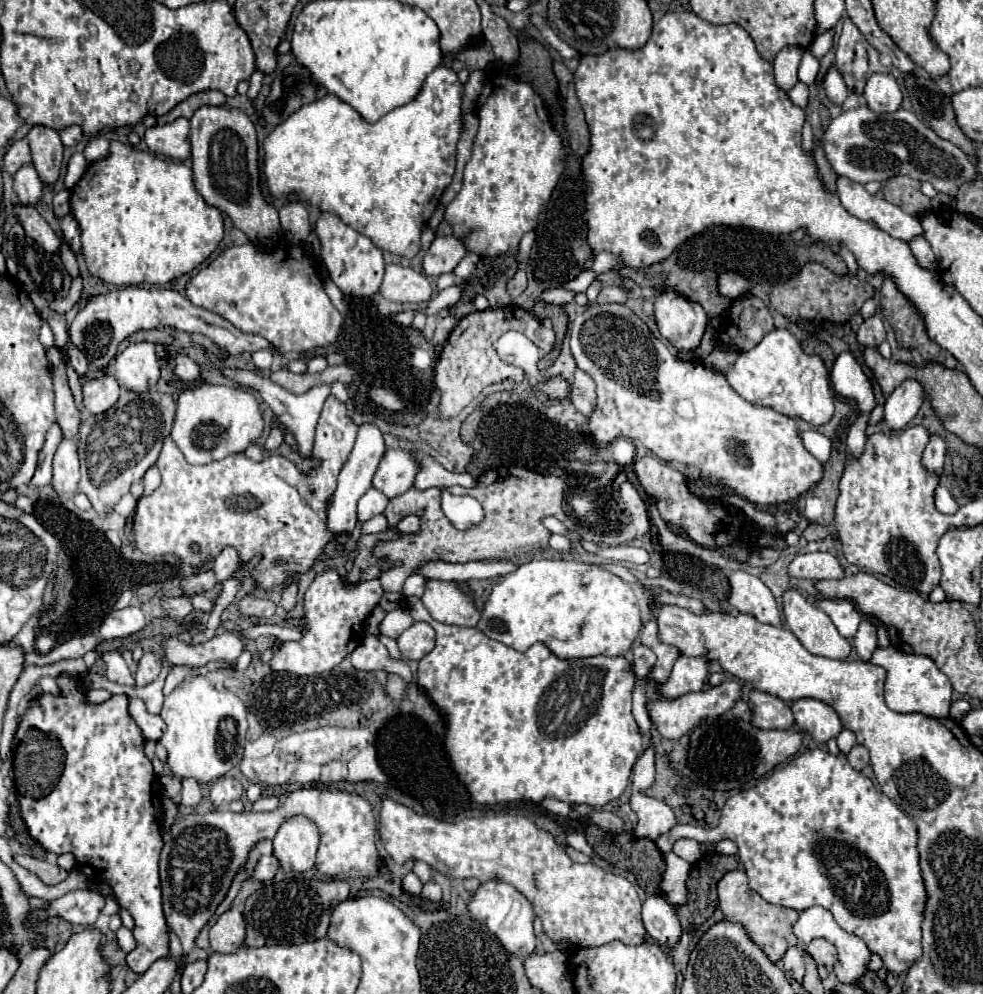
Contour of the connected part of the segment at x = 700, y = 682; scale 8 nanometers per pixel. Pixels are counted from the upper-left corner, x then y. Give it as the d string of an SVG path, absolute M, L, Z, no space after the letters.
M680 655L674 663L674 669L670 673L670 679L666 685L658 687L662 695L666 697L680 697L690 691L700 691L708 679L708 659L704 657L686 657Z

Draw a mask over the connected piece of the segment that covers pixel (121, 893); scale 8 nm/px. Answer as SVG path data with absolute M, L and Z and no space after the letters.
M58 677L58 685L66 693L62 697L44 695L32 701L16 731L14 793L20 803L20 815L30 837L46 853L72 853L76 857L76 867L84 871L94 869L98 881L108 881L114 875L114 895L134 919L136 949L126 955L126 963L134 973L142 975L156 959L168 957L170 951L168 925L160 905L158 857L162 851L162 837L158 809L152 801L152 763L144 755L140 727L128 715L126 695L112 695L102 705L86 705L84 693L76 689L74 679Z

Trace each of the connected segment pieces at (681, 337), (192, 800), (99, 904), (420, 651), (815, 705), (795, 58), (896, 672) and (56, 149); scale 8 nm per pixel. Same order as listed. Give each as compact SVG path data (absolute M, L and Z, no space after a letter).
M664 291L654 303L654 313L656 313L656 325L658 325L660 335L664 339L668 339L676 349L680 349L680 351L694 351L700 345L702 335L706 331L708 317L706 317L704 309L698 303L688 301L686 297L682 297L676 291Z
M182 779L182 805L196 807L202 799L202 791L196 779Z
M70 891L64 897L52 901L46 909L36 909L36 921L48 921L50 917L62 917L72 925L94 925L100 909L104 907L104 897L94 891Z
M414 623L396 639L396 643L402 659L420 661L434 649L434 629L428 623Z
M798 699L792 705L792 713L796 723L806 729L814 741L826 743L842 731L842 723L838 713L824 701L818 699Z
M784 47L776 59L774 59L774 75L776 75L776 83L780 89L790 91L796 83L798 83L798 65L802 59L804 49L802 47Z
M894 647L888 649L874 649L872 663L886 669L886 685L884 685L884 699L886 705L896 713L920 713L932 719L944 719L950 713L950 697L952 685L948 677L936 667L936 663L926 655L906 655L896 651Z
M32 127L28 133L28 143L32 151L32 163L44 183L54 183L62 167L64 145L58 131L48 127Z

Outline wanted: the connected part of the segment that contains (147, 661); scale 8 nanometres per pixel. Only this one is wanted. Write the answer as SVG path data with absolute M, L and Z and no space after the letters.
M144 653L144 657L138 663L138 671L136 671L136 685L144 687L148 683L152 683L158 675L160 675L160 663L162 659L156 653Z

